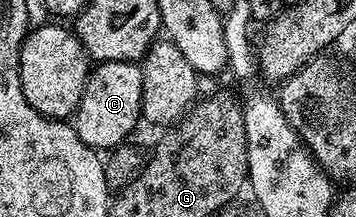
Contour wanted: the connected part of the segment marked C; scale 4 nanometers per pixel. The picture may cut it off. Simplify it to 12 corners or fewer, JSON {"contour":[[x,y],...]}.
{"contour":[[95,63],[73,116],[87,147],[126,144],[141,123],[142,69]]}

